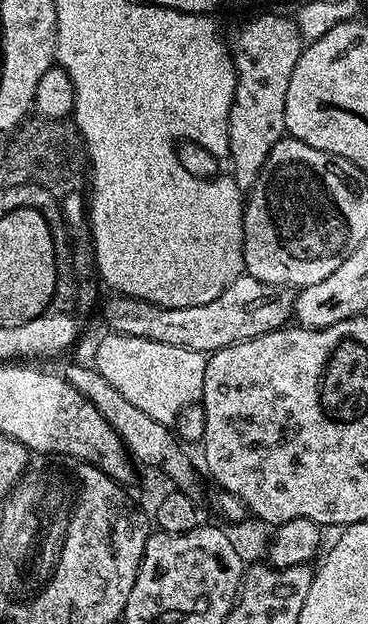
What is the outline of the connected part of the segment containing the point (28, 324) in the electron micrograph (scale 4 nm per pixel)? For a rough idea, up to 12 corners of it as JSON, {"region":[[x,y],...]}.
{"region":[[97,262],[57,268],[53,299],[27,328],[17,360],[75,345],[97,302]]}

